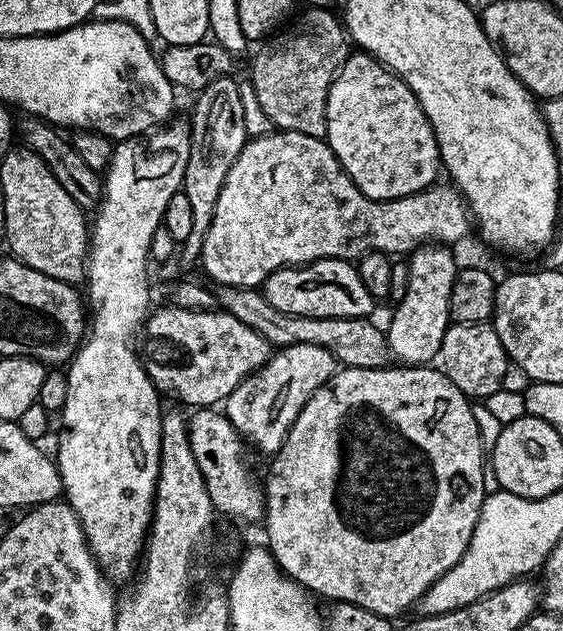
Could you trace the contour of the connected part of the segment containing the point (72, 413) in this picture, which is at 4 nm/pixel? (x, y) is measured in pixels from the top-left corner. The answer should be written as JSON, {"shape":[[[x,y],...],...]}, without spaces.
{"shape":[[[171,122],[163,125],[141,137],[121,140],[115,146],[114,156],[110,158],[110,165],[104,172],[104,186],[102,189],[102,202],[96,208],[98,216],[92,219],[92,230],[90,232],[90,246],[88,248],[88,266],[84,271],[84,283],[87,283],[84,295],[88,300],[88,330],[83,338],[81,347],[74,352],[74,358],[68,364],[66,380],[68,381],[68,397],[62,406],[62,429],[57,432],[58,455],[56,462],[58,472],[62,478],[62,489],[65,502],[69,503],[76,517],[80,517],[80,525],[86,534],[86,540],[90,546],[90,552],[98,560],[98,566],[102,568],[107,579],[117,581],[117,579],[129,580],[135,574],[140,563],[140,556],[144,551],[144,544],[147,535],[150,533],[150,522],[154,519],[154,494],[156,493],[156,481],[158,480],[158,470],[160,469],[160,425],[164,414],[164,407],[158,404],[160,392],[148,377],[143,360],[138,360],[136,352],[130,348],[130,342],[134,339],[134,334],[138,330],[143,330],[148,319],[148,312],[151,310],[150,304],[150,283],[146,280],[146,263],[151,258],[150,246],[152,245],[152,235],[157,227],[162,225],[164,209],[168,209],[168,201],[172,201],[172,193],[182,190],[184,181],[184,165],[188,165],[188,149],[190,148],[190,128],[185,122]]]}

